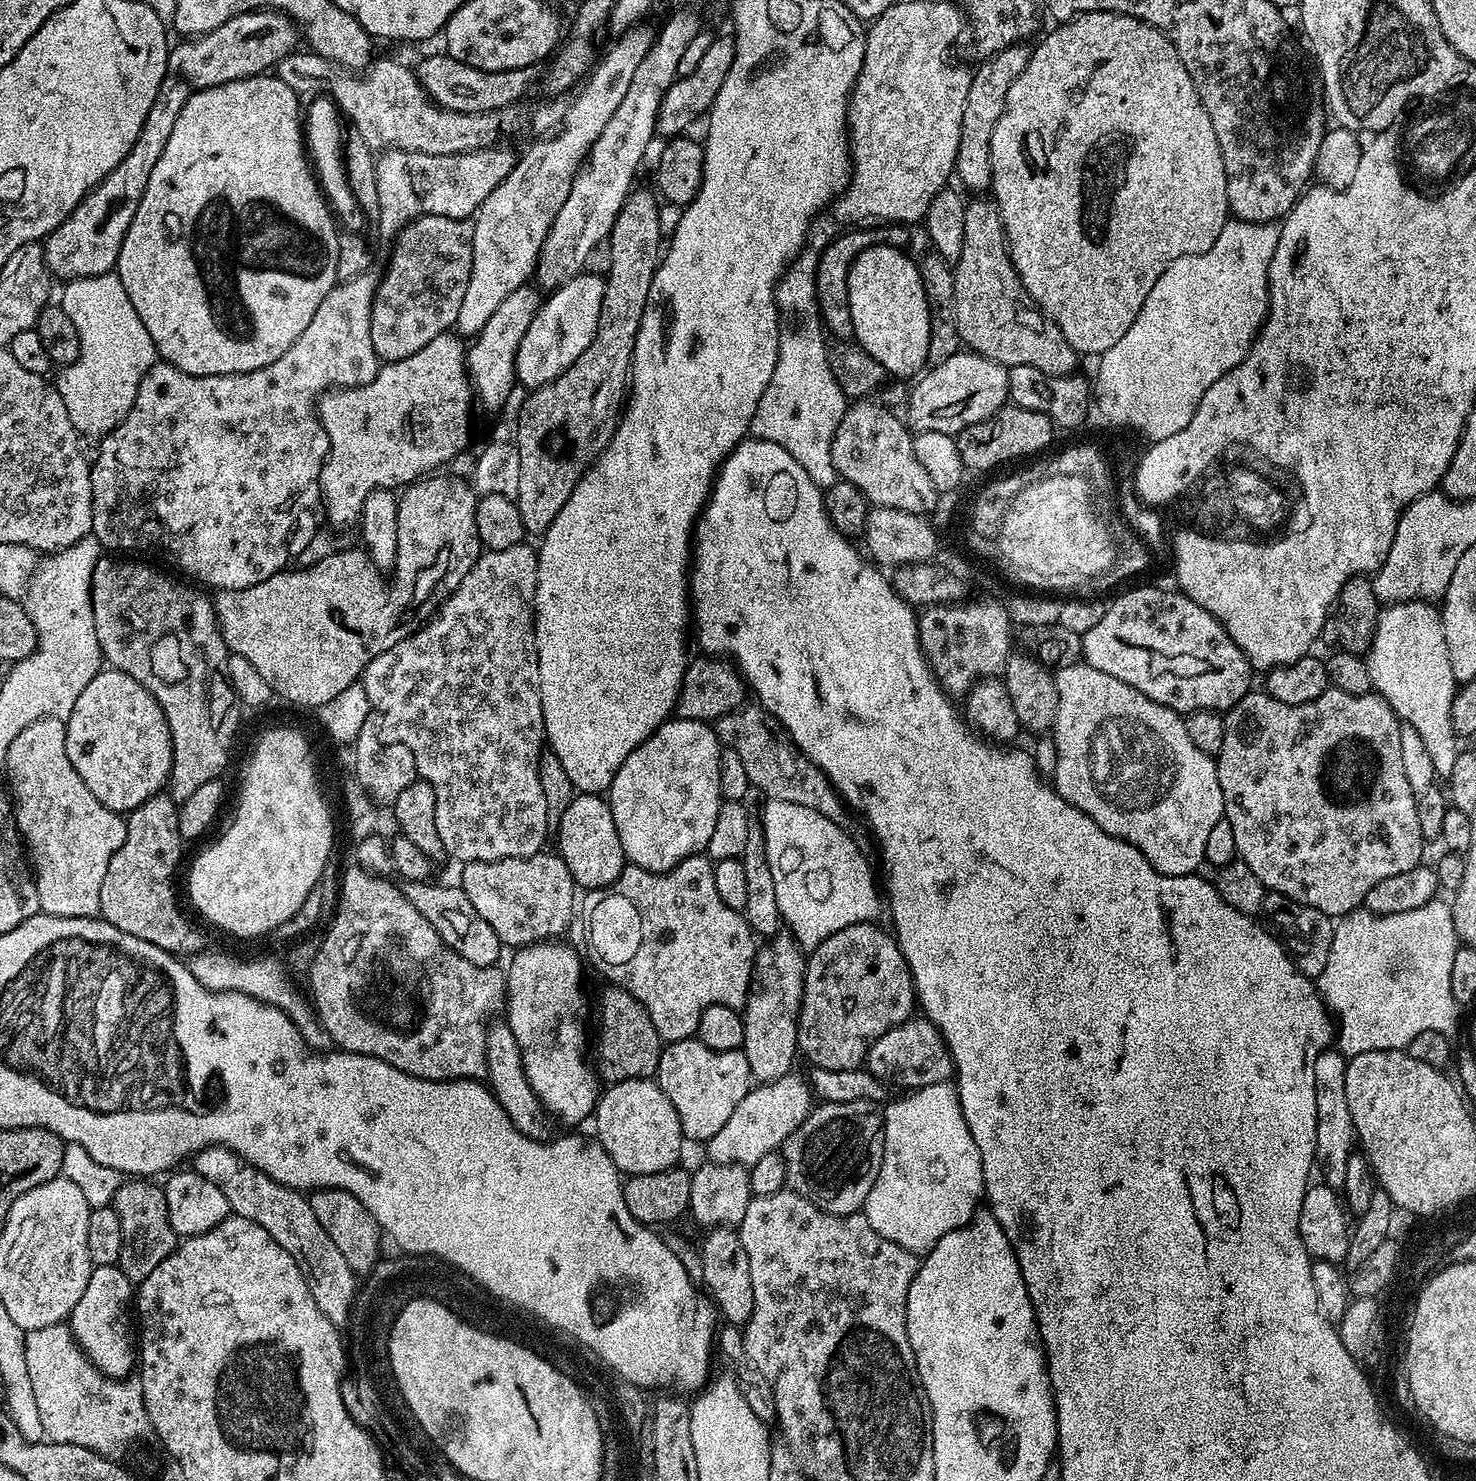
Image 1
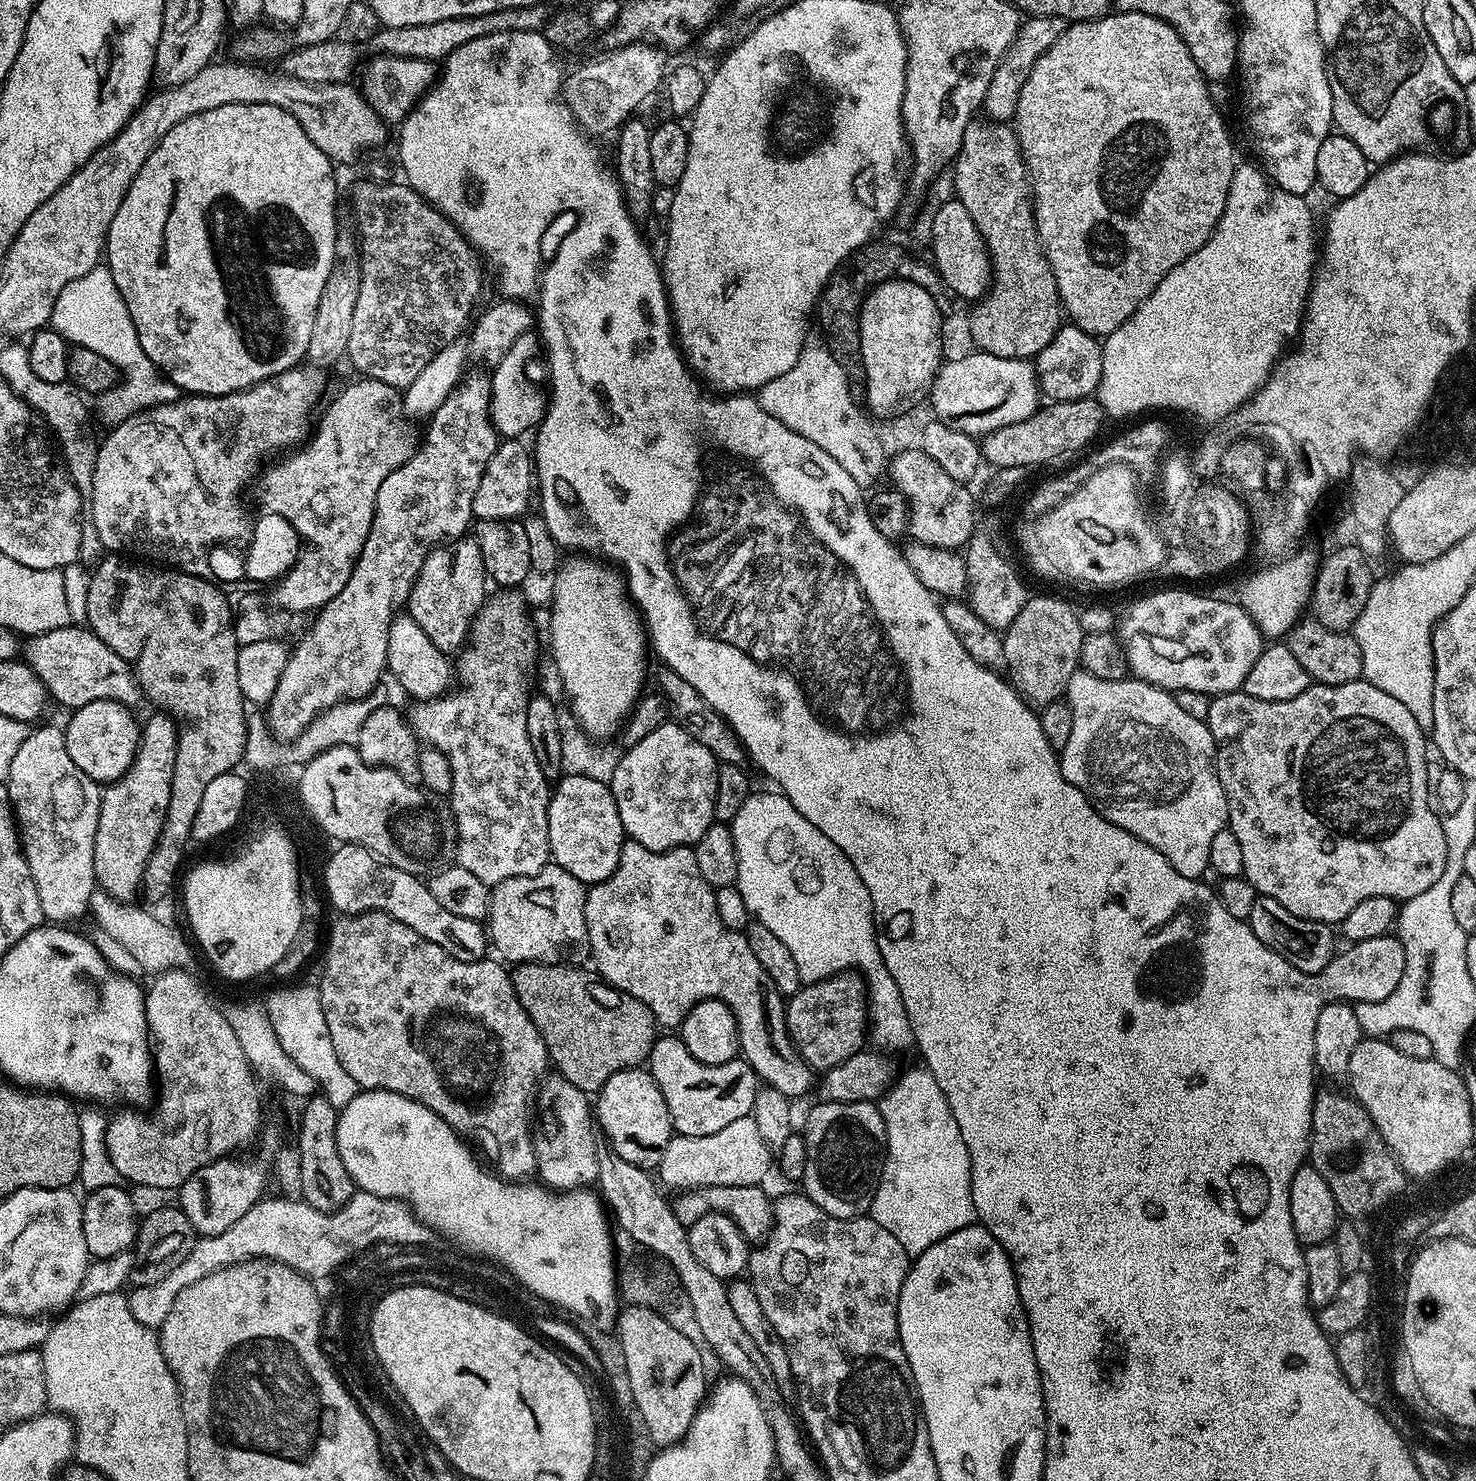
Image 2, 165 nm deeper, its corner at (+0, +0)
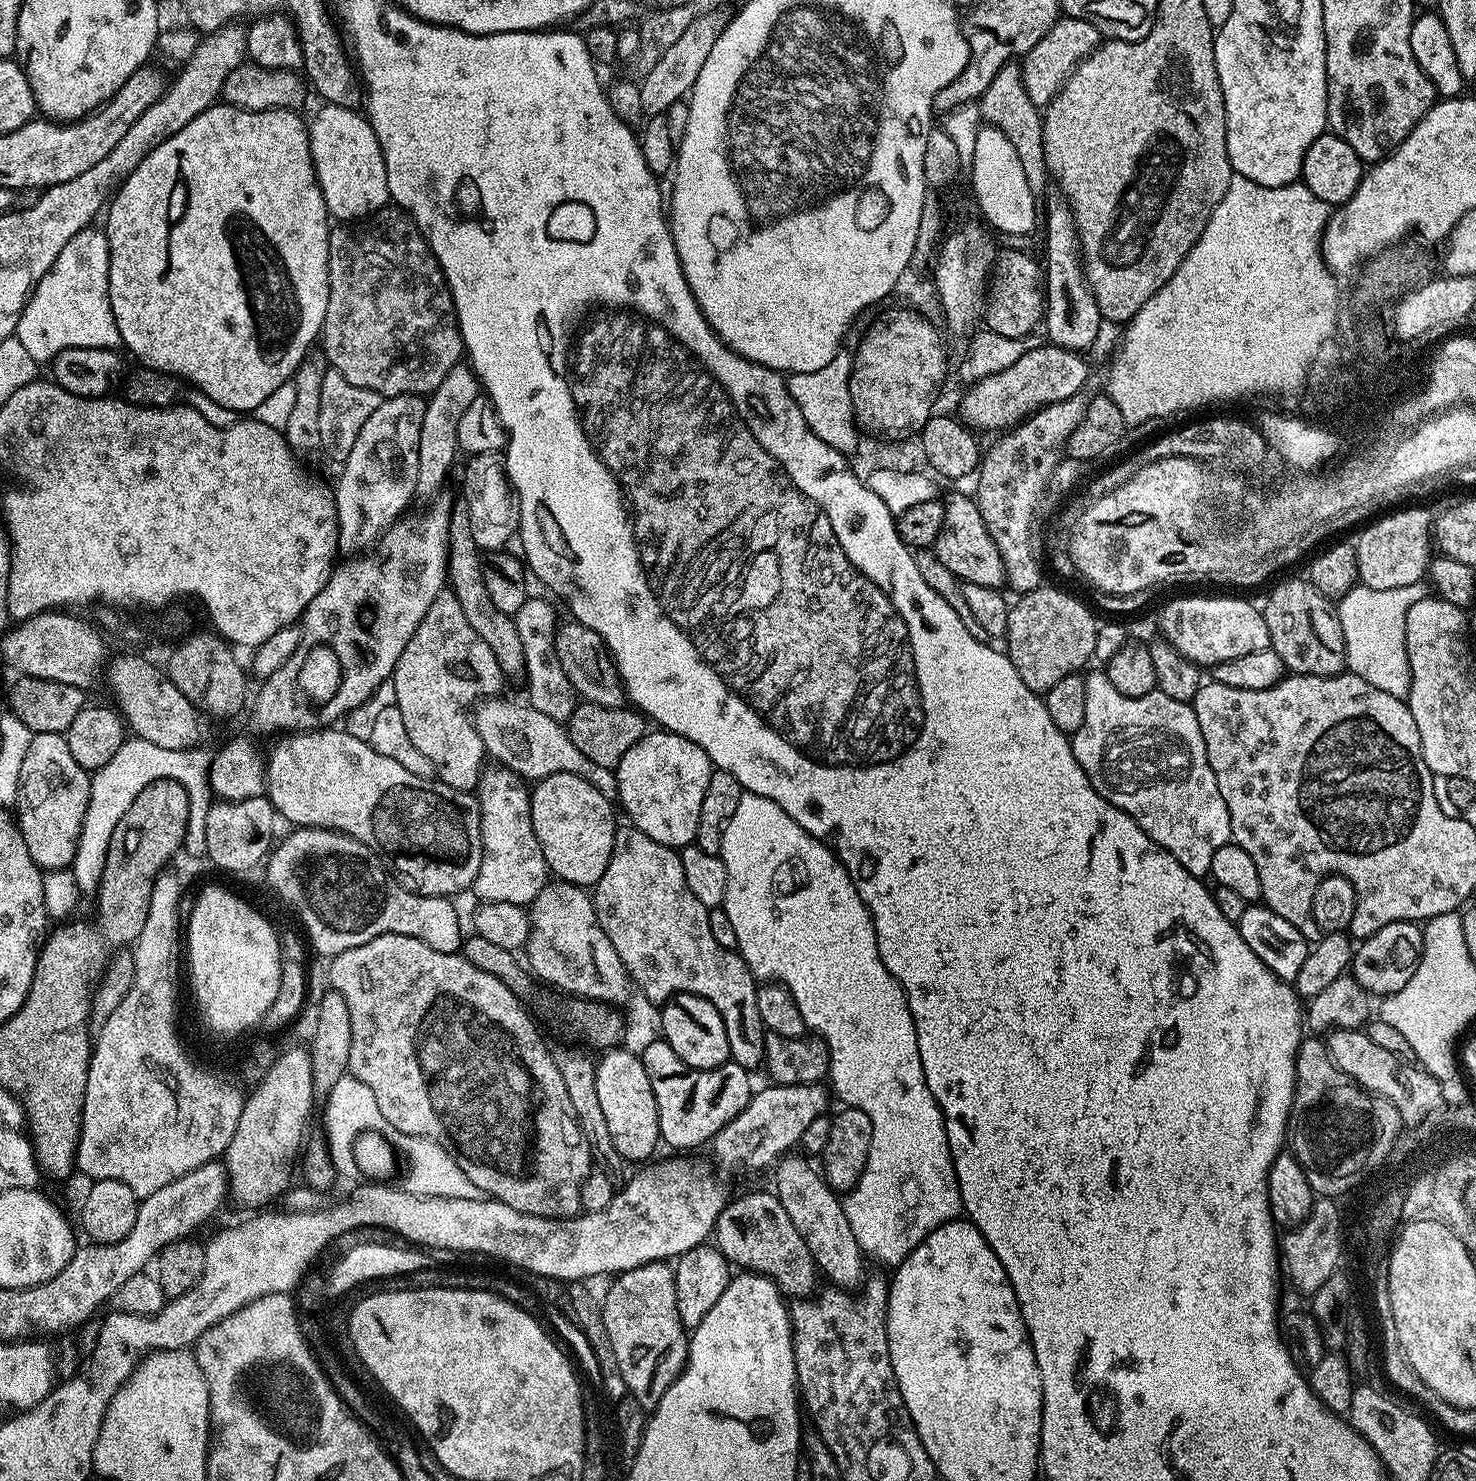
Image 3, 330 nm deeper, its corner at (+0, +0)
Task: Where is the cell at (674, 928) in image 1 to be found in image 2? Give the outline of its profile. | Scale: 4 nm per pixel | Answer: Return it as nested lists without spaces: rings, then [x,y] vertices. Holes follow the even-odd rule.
[[[625,839],[624,845],[622,846],[622,854],[618,858],[618,867],[614,870],[614,874],[610,878],[606,878],[602,881],[601,884],[591,885],[591,887],[587,889],[587,893],[587,942],[590,949],[590,957],[592,956],[593,962],[596,963],[597,969],[595,968],[595,971],[598,973],[599,979],[606,981],[607,984],[613,984],[615,988],[622,990],[626,994],[630,994],[634,998],[638,998],[638,1002],[642,1002],[648,1007],[650,1014],[654,1014],[657,1025],[664,1030],[679,1029],[688,1011],[698,1002],[702,1002],[703,1000],[721,1000],[721,1002],[732,1011],[736,1019],[736,1025],[740,1031],[743,1059],[751,1064],[757,1077],[759,1077],[767,1087],[774,1088],[778,1090],[780,1094],[789,1098],[804,1096],[811,1088],[813,1091],[814,1070],[799,1054],[797,1054],[796,1048],[792,1045],[792,1039],[788,1037],[788,1027],[784,1021],[784,1013],[786,1011],[785,997],[781,996],[778,989],[774,986],[770,974],[766,974],[766,970],[762,970],[762,962],[758,962],[758,958],[754,958],[754,950],[750,950],[750,942],[748,941],[747,935],[745,935],[744,932],[730,930],[722,922],[722,918],[718,918],[716,893],[712,885],[707,884],[702,878],[702,870],[698,870],[698,858],[691,847],[671,848],[669,852],[655,852],[654,850],[646,850],[646,846],[642,846],[638,842]]]

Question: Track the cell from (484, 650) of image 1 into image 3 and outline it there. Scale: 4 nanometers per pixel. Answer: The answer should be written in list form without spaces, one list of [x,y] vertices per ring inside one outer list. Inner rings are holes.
[[[488,766],[480,773],[480,833],[484,843],[482,866],[470,889],[480,902],[510,902],[531,905],[536,895],[549,883],[548,863],[540,849],[532,825],[530,788],[520,776],[503,766]]]

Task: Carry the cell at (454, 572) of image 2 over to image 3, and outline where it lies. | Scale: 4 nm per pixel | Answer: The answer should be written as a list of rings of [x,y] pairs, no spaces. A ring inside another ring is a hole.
[[[445,590],[434,598],[430,610],[426,610],[426,618],[422,625],[422,640],[424,636],[424,660],[408,660],[402,658],[392,671],[390,681],[396,695],[395,706],[402,710],[402,722],[406,725],[406,734],[410,734],[410,742],[430,758],[436,768],[436,776],[446,786],[459,792],[472,792],[480,783],[480,773],[486,767],[486,753],[482,738],[473,724],[473,717],[464,709],[464,704],[483,701],[487,697],[499,697],[504,691],[506,677],[502,666],[498,666],[498,658],[478,638],[474,626],[466,622],[466,614],[462,614],[462,606],[458,606],[458,598],[454,598],[451,590]],[[424,696],[428,696],[428,704],[436,708],[433,712],[424,712]]]

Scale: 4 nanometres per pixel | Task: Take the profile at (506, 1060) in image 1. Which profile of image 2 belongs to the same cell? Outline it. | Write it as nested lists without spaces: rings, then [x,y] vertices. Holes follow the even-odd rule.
[[[552,1074],[543,1081],[542,1100],[552,1111],[552,1120],[544,1124],[544,1133],[535,1137],[536,1172],[552,1190],[575,1190],[596,1184],[598,1174],[598,1128],[589,1097],[578,1086],[570,1086],[560,1075]],[[552,1076],[552,1077],[551,1077]],[[597,1136],[597,1140],[596,1140]],[[541,1176],[541,1177],[540,1177]]]

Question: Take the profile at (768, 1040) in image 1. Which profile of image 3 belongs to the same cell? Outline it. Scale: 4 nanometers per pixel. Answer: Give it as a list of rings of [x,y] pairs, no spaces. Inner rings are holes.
[[[788,1154],[775,1165],[776,1187],[774,1193],[781,1200],[781,1204],[790,1220],[794,1222],[795,1230],[798,1230],[806,1246],[809,1247],[810,1254],[817,1268],[824,1276],[828,1275],[832,1279],[831,1283],[841,1290],[856,1290],[865,1283],[864,1263],[866,1257],[862,1249],[858,1246],[858,1238],[854,1238],[854,1230],[850,1230],[850,1222],[846,1222],[846,1214],[841,1197],[828,1185],[819,1171],[816,1172],[807,1164],[809,1161],[803,1155]]]

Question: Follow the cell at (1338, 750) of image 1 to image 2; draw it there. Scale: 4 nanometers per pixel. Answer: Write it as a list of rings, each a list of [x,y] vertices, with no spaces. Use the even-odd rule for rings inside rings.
[[[1361,678],[1345,684],[1318,684],[1312,682],[1309,683],[1305,692],[1298,694],[1298,698],[1290,698],[1286,702],[1266,702],[1262,698],[1250,698],[1250,694],[1246,694],[1242,690],[1230,692],[1222,696],[1212,697],[1210,714],[1206,723],[1216,743],[1216,773],[1222,782],[1222,790],[1226,794],[1226,802],[1228,803],[1228,823],[1226,826],[1232,831],[1234,838],[1238,838],[1240,849],[1242,849],[1242,866],[1244,867],[1242,875],[1245,880],[1249,880],[1256,887],[1259,895],[1274,898],[1274,902],[1279,902],[1280,905],[1286,906],[1286,910],[1290,910],[1290,914],[1298,914],[1298,918],[1306,918],[1314,922],[1336,926],[1346,918],[1346,914],[1350,914],[1350,910],[1354,910],[1354,906],[1358,906],[1358,902],[1362,902],[1362,898],[1391,898],[1391,900],[1403,902],[1422,894],[1422,890],[1430,890],[1430,886],[1434,886],[1434,882],[1438,882],[1438,878],[1442,878],[1447,846],[1446,838],[1443,834],[1443,823],[1434,814],[1432,800],[1430,799],[1428,752],[1424,749],[1426,732],[1425,729],[1420,727],[1420,723],[1414,718],[1414,714],[1410,714],[1410,710],[1406,710],[1406,706],[1402,706],[1402,702],[1398,702],[1398,698],[1390,698],[1390,694],[1386,694],[1386,690],[1378,690],[1378,686],[1374,686],[1370,681]]]

